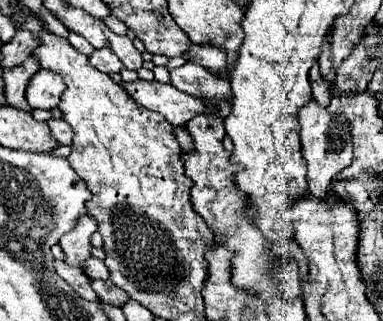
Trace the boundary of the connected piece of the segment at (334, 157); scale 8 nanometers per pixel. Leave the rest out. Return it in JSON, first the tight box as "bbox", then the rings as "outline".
{"bbox":[298,101,352,197],"outline":[[[310,101],[306,107],[298,113],[300,123],[300,139],[302,139],[302,155],[308,165],[308,189],[314,197],[326,197],[328,185],[336,173],[340,173],[344,167],[352,161],[352,143],[350,143],[350,125],[344,119],[344,115],[330,115],[328,109],[318,107],[314,101]]]}

